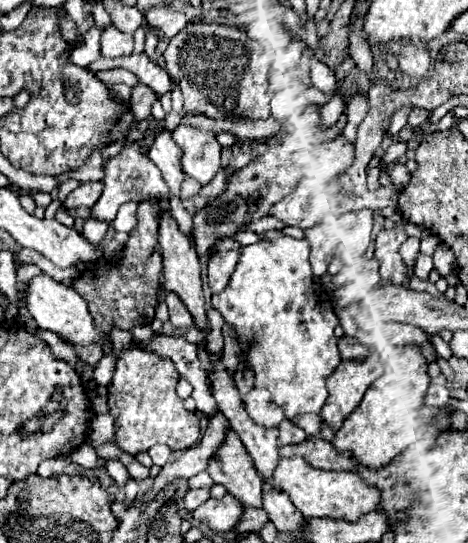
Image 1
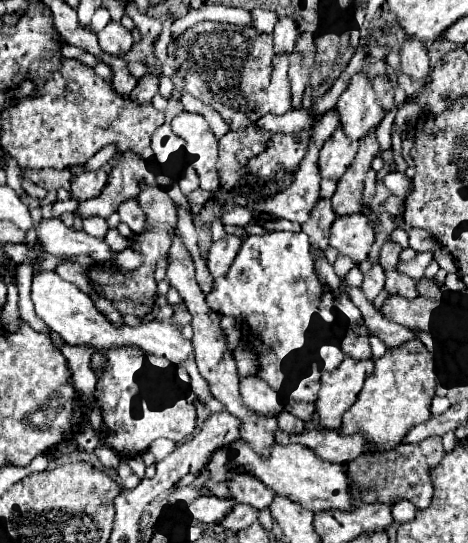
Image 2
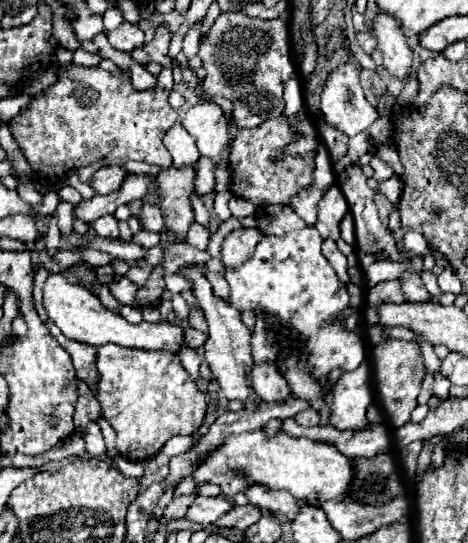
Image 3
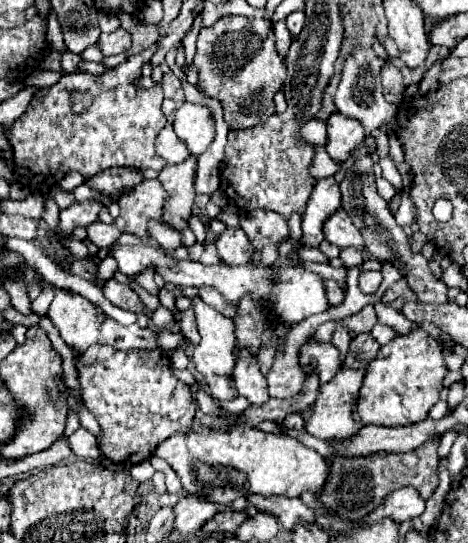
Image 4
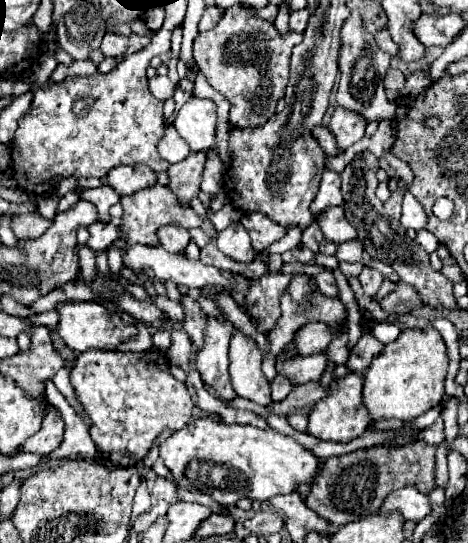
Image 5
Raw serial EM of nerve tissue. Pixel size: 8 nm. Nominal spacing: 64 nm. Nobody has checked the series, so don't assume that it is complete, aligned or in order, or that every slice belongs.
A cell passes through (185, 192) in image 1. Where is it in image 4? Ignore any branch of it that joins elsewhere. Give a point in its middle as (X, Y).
(208, 175)

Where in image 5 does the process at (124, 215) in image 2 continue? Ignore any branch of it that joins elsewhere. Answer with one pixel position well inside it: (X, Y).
(174, 239)

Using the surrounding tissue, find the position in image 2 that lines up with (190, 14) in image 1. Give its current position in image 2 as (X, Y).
(188, 7)

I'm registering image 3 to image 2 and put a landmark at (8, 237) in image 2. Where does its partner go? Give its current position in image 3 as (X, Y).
(15, 235)

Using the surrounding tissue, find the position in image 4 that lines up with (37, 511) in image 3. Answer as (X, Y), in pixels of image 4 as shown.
(27, 513)

